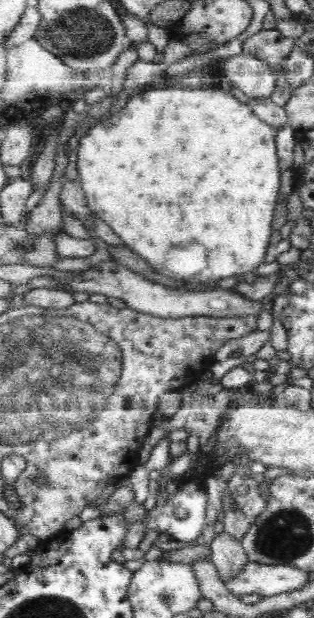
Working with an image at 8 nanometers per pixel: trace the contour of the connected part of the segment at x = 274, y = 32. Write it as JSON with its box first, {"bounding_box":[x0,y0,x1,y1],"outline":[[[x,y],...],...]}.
{"bounding_box":[243,28,295,68],"outline":[[[276,28],[261,30],[244,42],[243,54],[247,54],[277,68],[292,53],[295,40],[284,37]]]}

